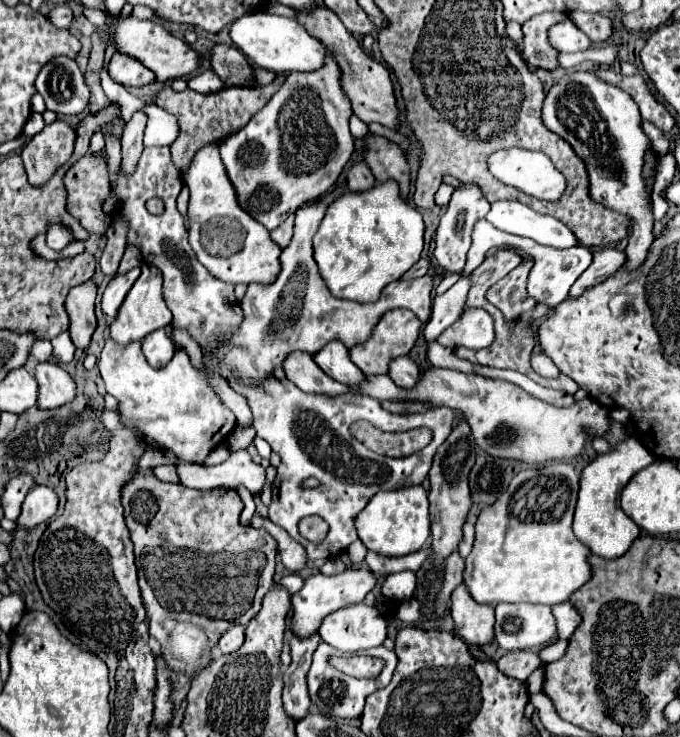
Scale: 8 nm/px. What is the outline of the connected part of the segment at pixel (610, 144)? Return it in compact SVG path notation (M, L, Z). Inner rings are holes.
M571 71L561 75L553 87L547 89L541 119L549 131L571 143L575 153L583 159L589 173L591 197L597 203L631 217L631 235L625 247L625 269L639 269L645 263L655 237L653 213L649 207L651 193L645 189L643 181L643 153L651 147L651 143L641 129L641 115L635 101L619 87L605 83L605 79L597 79L591 71Z

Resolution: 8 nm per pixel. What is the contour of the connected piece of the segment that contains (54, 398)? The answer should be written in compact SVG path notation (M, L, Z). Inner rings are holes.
M39 363L35 367L35 379L39 385L37 407L55 409L61 407L75 397L73 379L55 363Z

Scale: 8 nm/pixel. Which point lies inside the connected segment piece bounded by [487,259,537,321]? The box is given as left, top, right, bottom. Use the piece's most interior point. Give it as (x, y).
(510, 296)

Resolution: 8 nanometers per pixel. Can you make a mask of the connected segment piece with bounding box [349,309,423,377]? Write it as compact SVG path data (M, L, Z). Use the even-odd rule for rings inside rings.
M393 309L387 311L383 315L383 319L377 323L377 327L373 329L373 335L369 335L369 339L365 343L355 345L349 353L351 353L351 361L367 375L385 375L387 373L387 365L391 359L407 355L411 351L411 347L415 345L415 341L419 339L423 329L423 323L417 319L417 315L413 311L407 309Z

